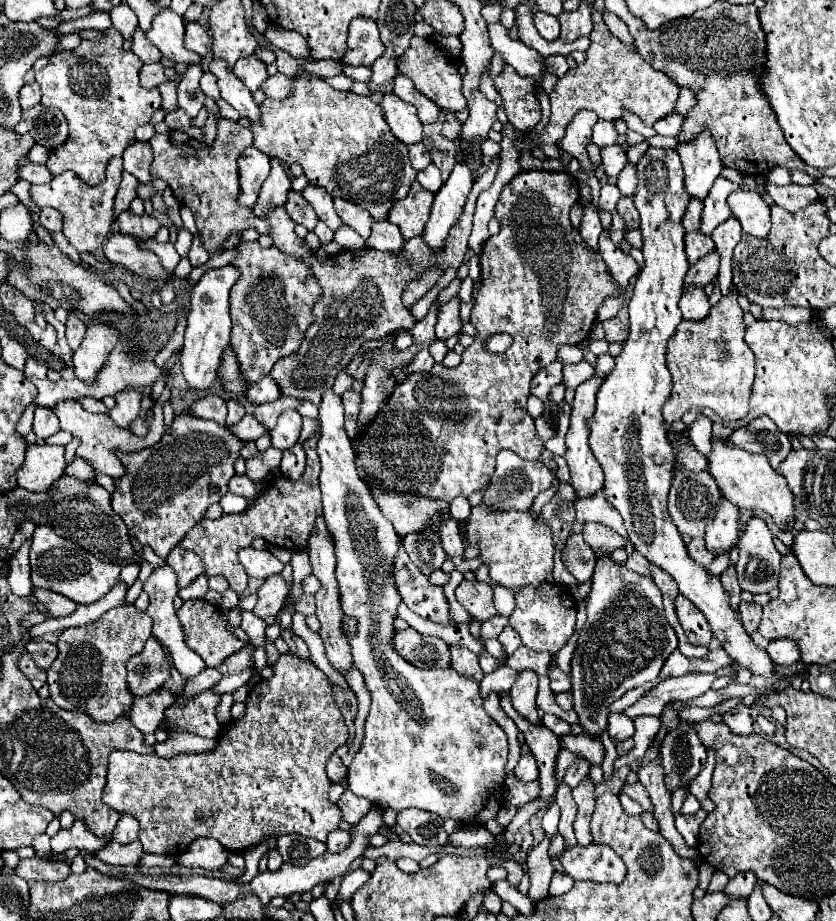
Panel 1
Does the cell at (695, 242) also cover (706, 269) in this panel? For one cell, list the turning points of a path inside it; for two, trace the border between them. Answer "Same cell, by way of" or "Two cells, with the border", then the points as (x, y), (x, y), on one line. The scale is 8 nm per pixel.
Two cells, with the border (690, 265), (698, 263), (700, 259), (703, 259), (703, 256), (710, 255), (711, 252), (715, 251)

